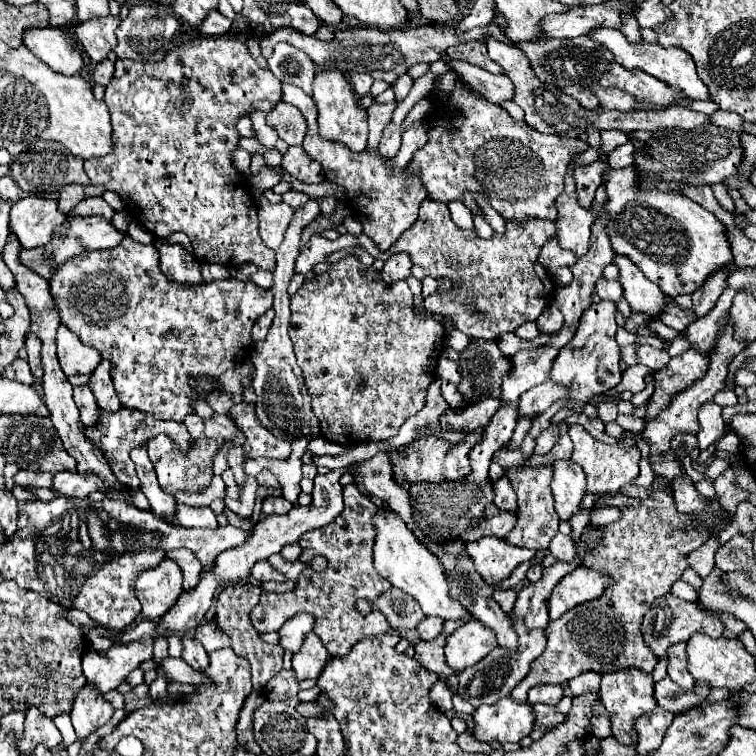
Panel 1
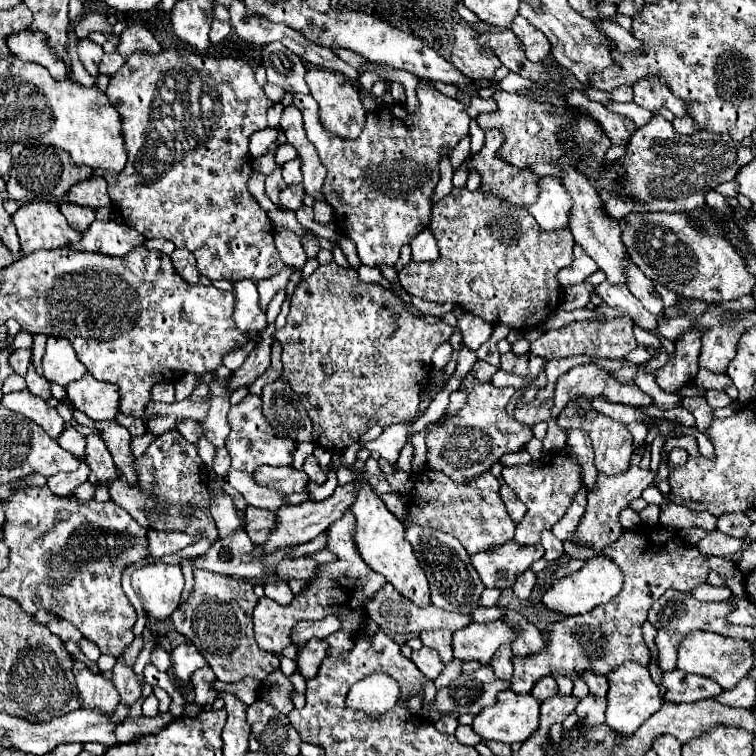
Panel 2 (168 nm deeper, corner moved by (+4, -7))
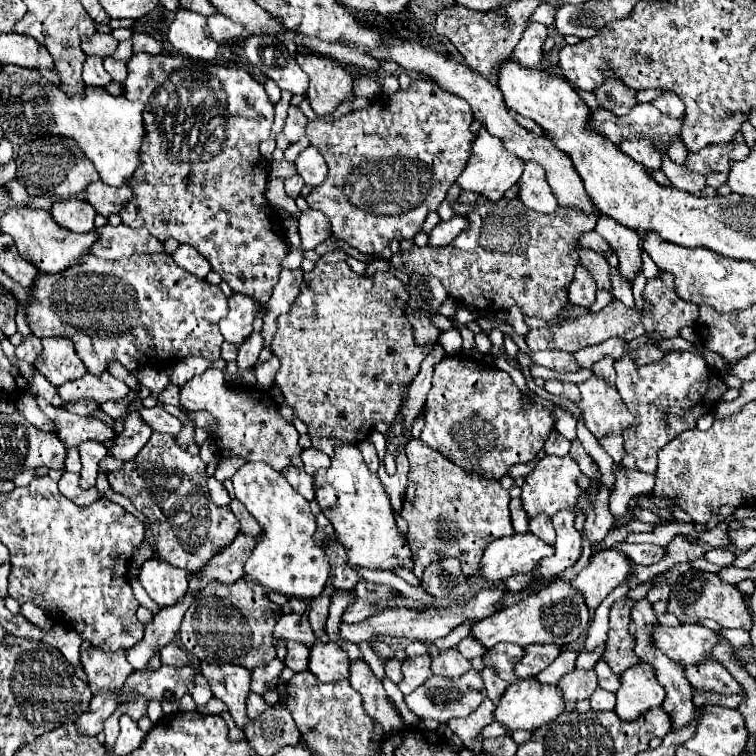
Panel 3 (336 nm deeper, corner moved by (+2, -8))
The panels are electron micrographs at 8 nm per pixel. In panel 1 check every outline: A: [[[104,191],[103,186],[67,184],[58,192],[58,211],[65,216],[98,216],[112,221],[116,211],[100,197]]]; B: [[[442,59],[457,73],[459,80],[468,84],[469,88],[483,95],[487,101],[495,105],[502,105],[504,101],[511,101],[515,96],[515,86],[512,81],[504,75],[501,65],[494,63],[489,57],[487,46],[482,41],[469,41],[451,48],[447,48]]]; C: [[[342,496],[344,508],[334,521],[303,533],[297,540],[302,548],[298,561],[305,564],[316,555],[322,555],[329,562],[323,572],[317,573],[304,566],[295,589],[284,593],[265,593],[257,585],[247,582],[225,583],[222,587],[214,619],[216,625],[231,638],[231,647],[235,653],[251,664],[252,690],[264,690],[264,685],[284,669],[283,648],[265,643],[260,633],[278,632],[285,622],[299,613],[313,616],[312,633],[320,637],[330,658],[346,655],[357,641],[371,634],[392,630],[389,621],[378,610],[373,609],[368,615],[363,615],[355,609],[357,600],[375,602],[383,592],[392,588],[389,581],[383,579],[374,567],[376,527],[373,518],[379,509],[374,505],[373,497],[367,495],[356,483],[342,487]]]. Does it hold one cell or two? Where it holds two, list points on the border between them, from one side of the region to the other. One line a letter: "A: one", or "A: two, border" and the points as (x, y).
A: two, border (99, 196), (83, 198), (70, 211), (70, 215)
B: two, border (445, 54), (451, 59), (465, 60), (470, 64), (478, 65), (495, 74), (503, 74)
C: two, border (261, 591), (258, 602), (249, 613), (250, 623), (259, 633)

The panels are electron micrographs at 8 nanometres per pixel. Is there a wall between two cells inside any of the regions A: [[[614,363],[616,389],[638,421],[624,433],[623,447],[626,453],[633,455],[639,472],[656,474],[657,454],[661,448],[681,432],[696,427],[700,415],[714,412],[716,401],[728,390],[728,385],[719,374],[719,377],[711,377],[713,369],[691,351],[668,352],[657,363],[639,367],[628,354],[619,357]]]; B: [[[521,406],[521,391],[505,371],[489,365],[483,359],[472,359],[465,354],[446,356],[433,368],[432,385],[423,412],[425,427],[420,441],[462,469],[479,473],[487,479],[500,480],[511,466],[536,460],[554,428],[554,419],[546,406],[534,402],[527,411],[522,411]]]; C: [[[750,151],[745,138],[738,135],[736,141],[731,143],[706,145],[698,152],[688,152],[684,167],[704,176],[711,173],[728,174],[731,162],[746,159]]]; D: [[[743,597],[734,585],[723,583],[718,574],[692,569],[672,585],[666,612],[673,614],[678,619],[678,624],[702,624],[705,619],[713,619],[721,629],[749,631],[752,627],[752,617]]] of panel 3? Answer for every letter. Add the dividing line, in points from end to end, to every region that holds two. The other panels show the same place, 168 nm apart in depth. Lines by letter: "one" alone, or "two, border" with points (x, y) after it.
A: one
B: one
C: one
D: one

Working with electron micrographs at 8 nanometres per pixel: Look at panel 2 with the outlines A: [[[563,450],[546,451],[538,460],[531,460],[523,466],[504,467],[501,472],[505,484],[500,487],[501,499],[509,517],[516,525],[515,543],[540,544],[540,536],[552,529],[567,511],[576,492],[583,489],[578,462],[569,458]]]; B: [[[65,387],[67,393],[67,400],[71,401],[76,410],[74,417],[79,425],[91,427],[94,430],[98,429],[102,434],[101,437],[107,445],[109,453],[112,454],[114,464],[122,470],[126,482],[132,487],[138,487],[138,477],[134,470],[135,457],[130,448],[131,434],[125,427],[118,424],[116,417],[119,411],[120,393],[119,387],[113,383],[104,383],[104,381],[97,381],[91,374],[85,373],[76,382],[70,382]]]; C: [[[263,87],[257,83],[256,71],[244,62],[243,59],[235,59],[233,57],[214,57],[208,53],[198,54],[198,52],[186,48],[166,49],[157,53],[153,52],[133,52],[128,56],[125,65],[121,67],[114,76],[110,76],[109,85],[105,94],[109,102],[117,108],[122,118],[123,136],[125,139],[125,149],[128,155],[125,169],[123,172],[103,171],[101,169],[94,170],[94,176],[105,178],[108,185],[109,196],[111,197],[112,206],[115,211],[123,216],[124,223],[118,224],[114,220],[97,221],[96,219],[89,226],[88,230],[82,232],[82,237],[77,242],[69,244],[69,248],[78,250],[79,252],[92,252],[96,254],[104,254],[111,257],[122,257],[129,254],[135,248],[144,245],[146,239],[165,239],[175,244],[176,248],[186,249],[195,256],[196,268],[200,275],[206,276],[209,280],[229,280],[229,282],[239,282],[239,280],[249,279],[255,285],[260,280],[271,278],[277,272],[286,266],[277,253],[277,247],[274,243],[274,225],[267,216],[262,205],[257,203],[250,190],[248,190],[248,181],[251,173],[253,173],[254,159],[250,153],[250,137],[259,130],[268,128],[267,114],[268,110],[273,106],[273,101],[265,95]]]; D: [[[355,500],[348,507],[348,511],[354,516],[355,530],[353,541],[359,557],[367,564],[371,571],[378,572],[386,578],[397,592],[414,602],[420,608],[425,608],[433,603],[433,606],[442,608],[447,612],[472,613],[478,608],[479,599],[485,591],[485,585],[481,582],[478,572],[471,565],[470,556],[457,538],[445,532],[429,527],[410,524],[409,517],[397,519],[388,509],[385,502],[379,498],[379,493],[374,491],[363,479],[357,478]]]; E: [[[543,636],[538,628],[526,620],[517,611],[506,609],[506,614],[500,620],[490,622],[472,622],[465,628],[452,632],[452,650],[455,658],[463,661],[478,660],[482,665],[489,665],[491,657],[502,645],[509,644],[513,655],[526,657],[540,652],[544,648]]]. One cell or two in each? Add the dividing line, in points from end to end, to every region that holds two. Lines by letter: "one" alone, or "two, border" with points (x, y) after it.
A: two, border (505, 483), (525, 509), (524, 515), (517, 525)
B: two, border (76, 409), (82, 411), (92, 420), (107, 421), (115, 419)
C: two, border (124, 222), (138, 231), (145, 239)
D: two, border (400, 519), (405, 532), (405, 538), (410, 543), (428, 584), (429, 599), (432, 602)
E: two, border (502, 619), (515, 630), (515, 638), (510, 645)

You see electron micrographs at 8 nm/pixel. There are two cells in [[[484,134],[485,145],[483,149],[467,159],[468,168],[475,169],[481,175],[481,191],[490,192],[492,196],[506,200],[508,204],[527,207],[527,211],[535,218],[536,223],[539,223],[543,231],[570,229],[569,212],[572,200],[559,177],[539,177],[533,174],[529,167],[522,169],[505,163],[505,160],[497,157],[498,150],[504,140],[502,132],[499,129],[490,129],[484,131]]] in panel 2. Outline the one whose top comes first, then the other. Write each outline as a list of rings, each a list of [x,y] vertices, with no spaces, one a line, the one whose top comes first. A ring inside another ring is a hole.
[[[490,129],[484,131],[485,145],[476,155],[468,157],[468,168],[475,169],[482,178],[480,189],[483,192],[490,192],[492,196],[497,196],[501,200],[506,200],[508,204],[520,207],[530,207],[536,202],[539,194],[538,179],[528,168],[517,168],[512,164],[505,163],[497,157],[499,148],[503,144],[503,134],[499,129]]]
[[[543,176],[538,179],[539,194],[527,211],[543,231],[570,229],[569,212],[572,200],[559,177]]]

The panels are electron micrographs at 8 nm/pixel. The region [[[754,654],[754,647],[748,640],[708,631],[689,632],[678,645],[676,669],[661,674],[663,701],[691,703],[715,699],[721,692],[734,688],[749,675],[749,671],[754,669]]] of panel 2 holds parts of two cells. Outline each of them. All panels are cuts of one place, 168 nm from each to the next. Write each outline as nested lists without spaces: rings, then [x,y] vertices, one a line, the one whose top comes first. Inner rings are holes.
[[[694,631],[684,635],[678,645],[676,669],[689,674],[707,676],[723,687],[724,691],[734,688],[739,681],[754,669],[755,650],[748,640],[730,638],[715,632]]]
[[[674,669],[661,674],[663,701],[667,703],[691,703],[709,698],[715,699],[723,692],[723,687],[707,676],[689,674]]]

